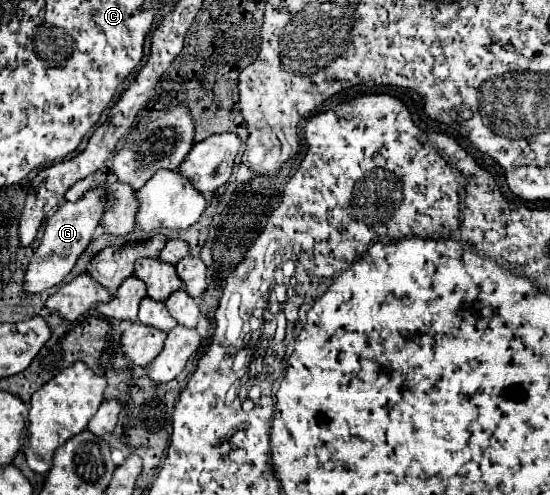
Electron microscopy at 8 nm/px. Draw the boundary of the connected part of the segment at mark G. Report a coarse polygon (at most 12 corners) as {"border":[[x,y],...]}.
{"border":[[102,187],[46,219],[24,293],[56,287],[102,217]]}

